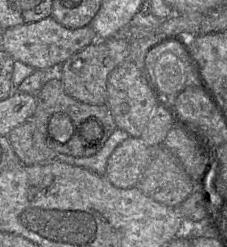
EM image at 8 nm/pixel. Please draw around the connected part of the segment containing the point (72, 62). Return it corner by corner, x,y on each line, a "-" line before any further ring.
124,37
96,40
61,65
60,80
65,92
73,99
90,105
106,104
106,82
109,74
129,59
130,43

